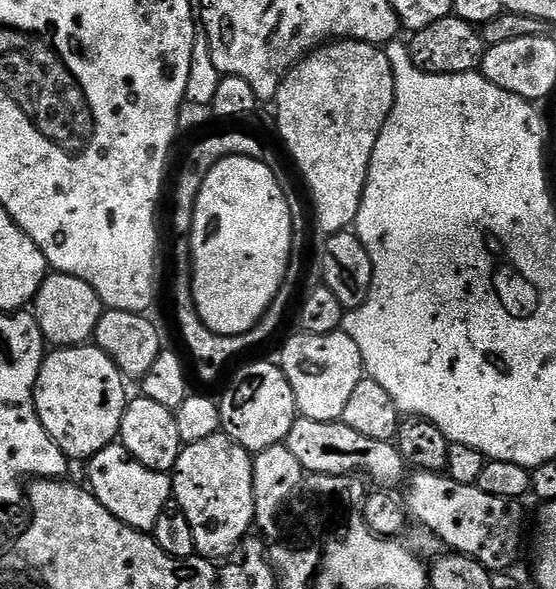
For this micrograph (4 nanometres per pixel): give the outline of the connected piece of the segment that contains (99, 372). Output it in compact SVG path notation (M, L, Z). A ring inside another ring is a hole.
M97 344L54 348L42 359L42 367L34 385L34 407L40 416L40 424L44 424L48 436L52 436L52 440L63 450L67 459L89 460L118 438L120 420L124 420L128 401L126 385L127 379Z

